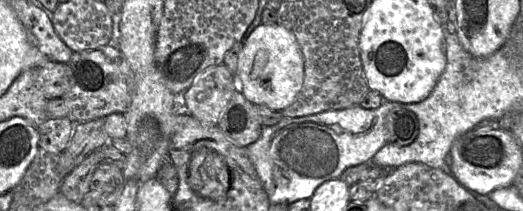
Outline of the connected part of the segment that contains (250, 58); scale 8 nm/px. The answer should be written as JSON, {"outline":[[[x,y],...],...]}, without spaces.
{"outline":[[[277,23],[260,24],[244,43],[235,76],[238,90],[248,101],[275,111],[284,110],[304,82],[304,58],[294,34]]]}

